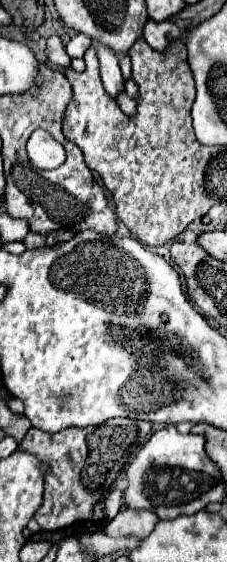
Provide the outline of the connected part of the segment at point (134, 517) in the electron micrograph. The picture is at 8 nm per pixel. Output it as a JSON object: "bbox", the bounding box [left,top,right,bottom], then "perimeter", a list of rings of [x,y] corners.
{"bbox":[106,510,158,540],"perimeter":[[[120,510],[118,516],[106,524],[106,534],[110,536],[134,536],[144,540],[156,526],[158,516],[152,512],[144,512],[144,510]]]}

